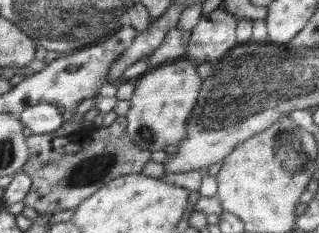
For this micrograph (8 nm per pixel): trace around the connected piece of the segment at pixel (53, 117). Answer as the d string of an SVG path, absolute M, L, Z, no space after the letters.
M37 103L17 115L18 121L34 134L49 134L63 125L62 110L55 104Z

